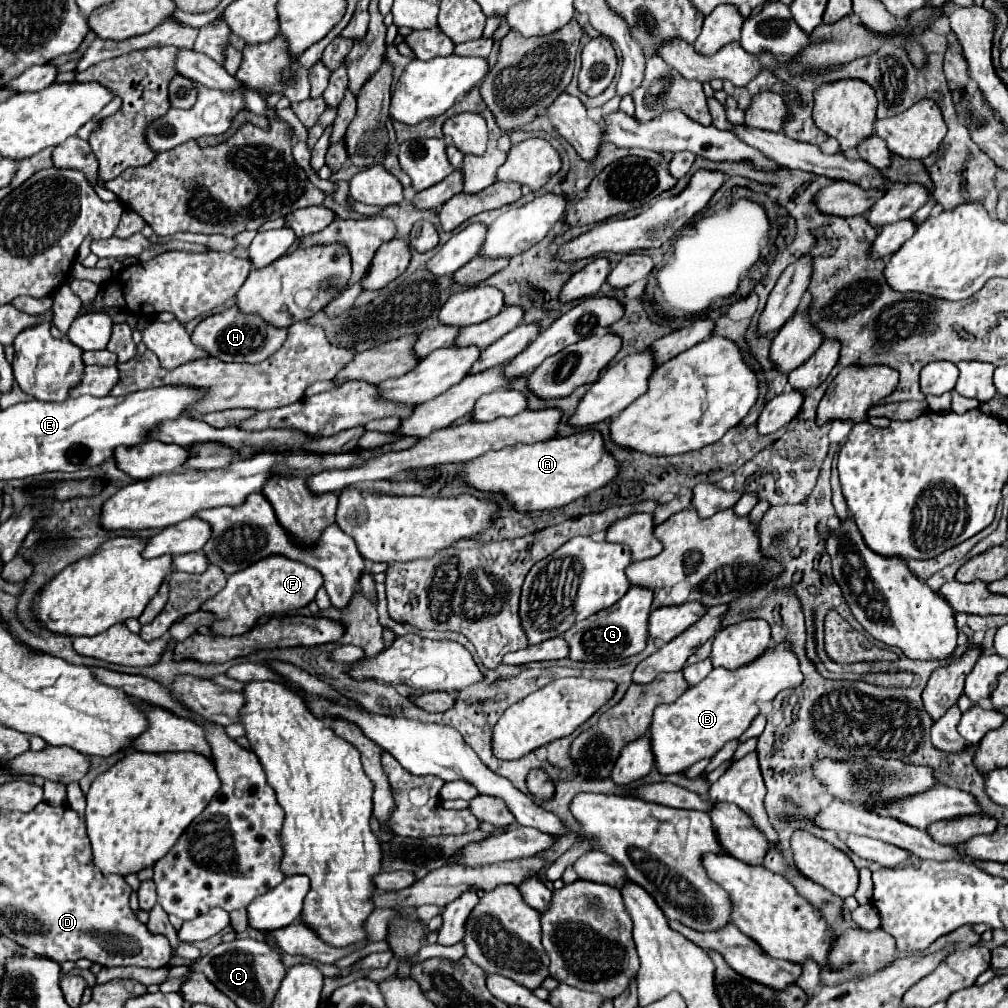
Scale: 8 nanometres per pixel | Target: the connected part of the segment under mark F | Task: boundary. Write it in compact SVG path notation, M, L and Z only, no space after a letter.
M267 555L259 563L251 563L249 567L233 573L227 579L227 585L223 591L219 591L215 597L207 599L201 609L211 611L217 615L217 621L211 625L211 629L221 637L241 635L249 631L257 619L269 615L285 615L289 611L295 611L309 601L315 599L317 589L323 585L323 575L307 567L305 563L287 559L283 555Z

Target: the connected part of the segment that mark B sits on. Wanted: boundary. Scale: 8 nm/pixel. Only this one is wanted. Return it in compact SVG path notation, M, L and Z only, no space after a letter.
M791 641L771 645L747 665L737 669L715 667L701 683L689 687L675 703L661 703L653 713L649 727L655 767L667 773L679 773L693 763L713 757L727 741L739 739L741 733L759 715L763 701L773 701L783 689L793 689L803 683L799 659L793 653Z

